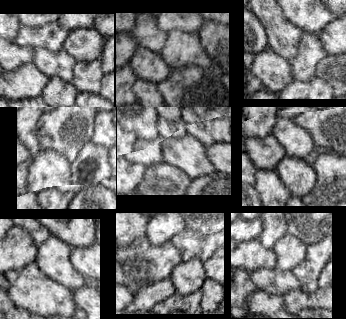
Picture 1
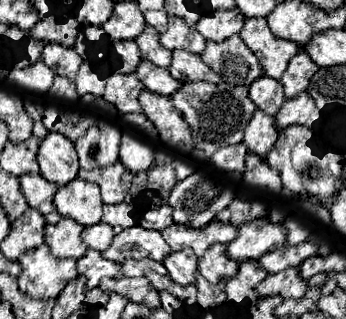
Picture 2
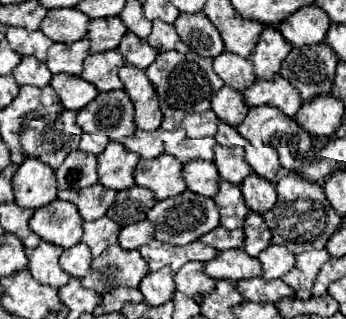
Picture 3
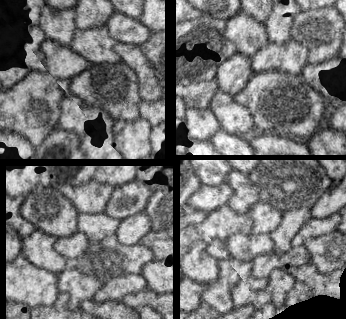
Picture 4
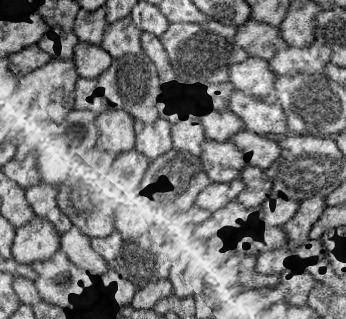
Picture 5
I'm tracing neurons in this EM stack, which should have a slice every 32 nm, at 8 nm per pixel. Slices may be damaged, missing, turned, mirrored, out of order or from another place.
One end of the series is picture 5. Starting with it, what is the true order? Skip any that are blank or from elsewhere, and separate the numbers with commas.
5, 4, 1, 3, 2

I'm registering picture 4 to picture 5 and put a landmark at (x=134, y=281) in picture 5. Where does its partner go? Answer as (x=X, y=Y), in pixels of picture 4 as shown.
(x=97, y=277)

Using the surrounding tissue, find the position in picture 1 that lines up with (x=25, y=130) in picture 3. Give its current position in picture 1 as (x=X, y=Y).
(x=44, y=128)

